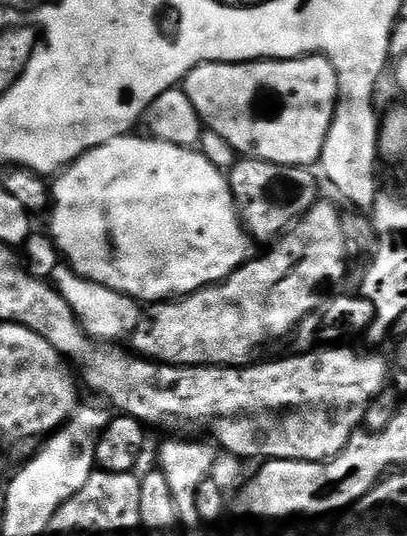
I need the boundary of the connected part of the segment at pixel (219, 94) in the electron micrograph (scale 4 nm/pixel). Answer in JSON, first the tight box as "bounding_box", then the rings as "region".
{"bounding_box":[183,55,337,167],"region":[[[307,55],[303,59],[294,61],[206,61],[204,65],[195,67],[186,75],[183,88],[185,94],[191,99],[191,103],[195,103],[195,111],[199,111],[202,122],[211,131],[223,135],[223,139],[227,139],[227,143],[231,143],[234,154],[245,159],[257,157],[261,161],[270,161],[280,165],[313,167],[320,162],[323,143],[327,139],[327,131],[331,131],[331,123],[337,106],[337,76],[331,63],[323,55]]]}

